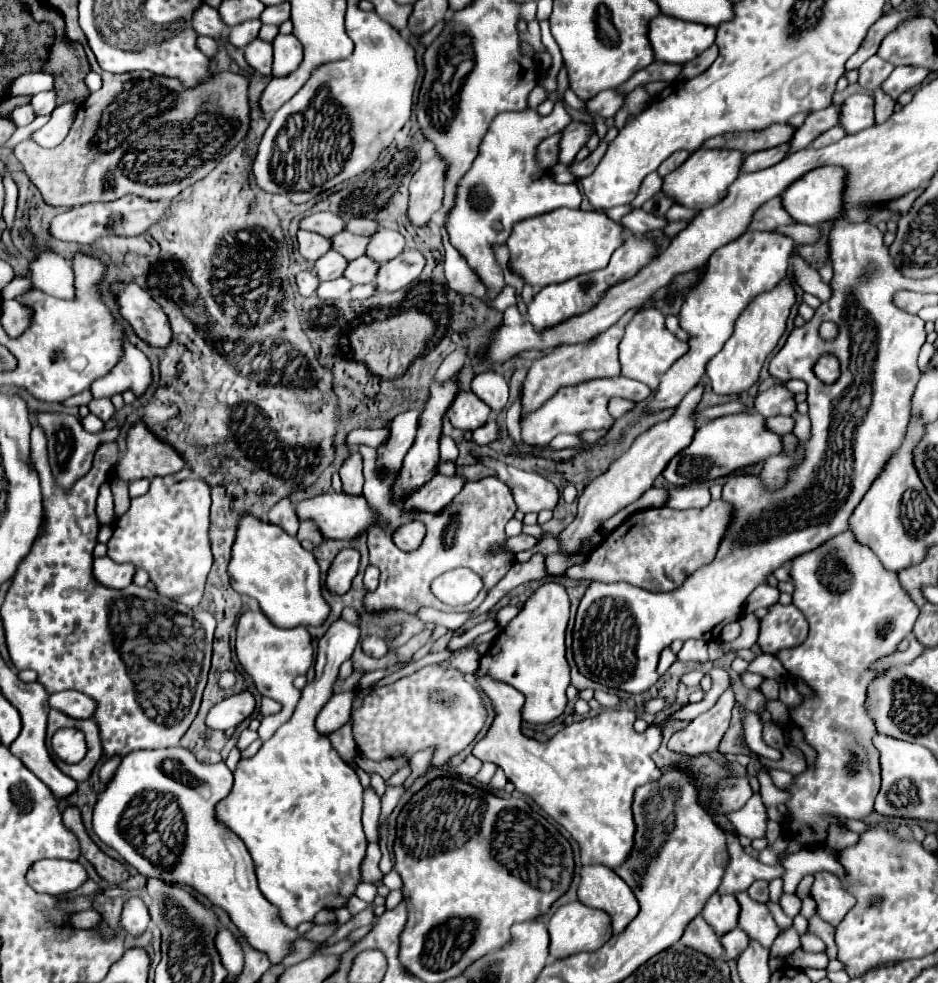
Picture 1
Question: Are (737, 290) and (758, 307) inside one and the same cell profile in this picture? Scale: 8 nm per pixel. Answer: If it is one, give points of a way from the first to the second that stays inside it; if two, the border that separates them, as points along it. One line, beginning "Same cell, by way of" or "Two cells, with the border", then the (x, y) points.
Two cells, with the border (722, 348), (734, 332), (735, 322), (739, 314), (747, 307), (747, 304), (755, 296), (772, 290), (781, 280), (784, 280), (789, 266), (792, 264)

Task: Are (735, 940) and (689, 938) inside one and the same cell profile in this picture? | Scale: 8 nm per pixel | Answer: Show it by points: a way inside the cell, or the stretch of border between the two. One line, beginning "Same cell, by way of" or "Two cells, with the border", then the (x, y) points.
Two cells, with the border (720, 937), (721, 944), (725, 949), (727, 960)

